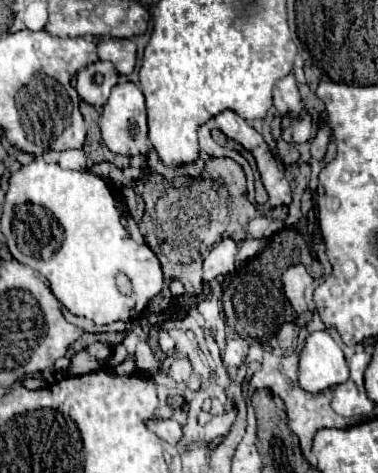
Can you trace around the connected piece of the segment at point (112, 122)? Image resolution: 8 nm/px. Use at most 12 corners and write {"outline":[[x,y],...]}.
{"outline":[[121,80],[103,106],[105,146],[147,156],[145,98]]}

